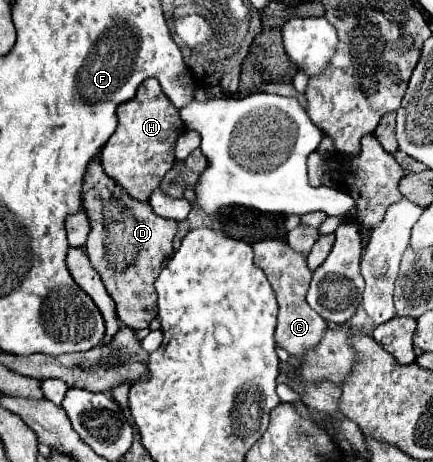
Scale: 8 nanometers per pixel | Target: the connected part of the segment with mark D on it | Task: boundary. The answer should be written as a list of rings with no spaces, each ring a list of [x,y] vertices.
[[[98,160],[88,166],[84,178],[84,208],[92,222],[86,254],[116,302],[120,322],[132,330],[148,328],[158,314],[154,282],[168,260],[168,252],[174,252],[172,240],[178,232],[176,222],[156,216],[148,202],[134,202],[134,198],[104,174]]]

